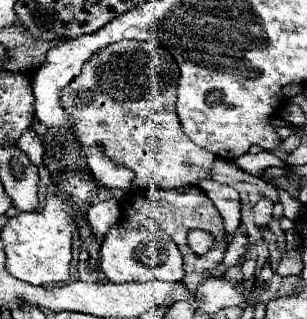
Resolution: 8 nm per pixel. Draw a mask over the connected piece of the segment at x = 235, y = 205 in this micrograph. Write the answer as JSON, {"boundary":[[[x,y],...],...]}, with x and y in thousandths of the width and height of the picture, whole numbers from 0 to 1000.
{"boundary":[[[661,561],[655,574],[642,574],[694,630],[694,643],[713,655],[720,680],[726,680],[726,705],[733,705],[733,762],[746,768],[759,755],[765,718],[785,699],[785,624],[779,605],[746,586],[746,580],[720,580],[694,561]]]}

